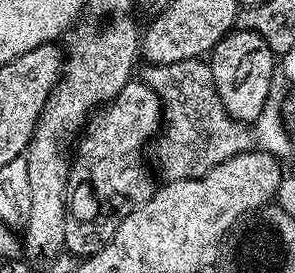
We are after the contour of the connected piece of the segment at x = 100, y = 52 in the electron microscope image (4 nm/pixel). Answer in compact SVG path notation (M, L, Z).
M128 17L122 18L121 21L110 22L101 31L100 37L96 37L96 33L92 29L86 30L84 34L75 33L73 32L67 38L67 41L69 40L68 49L66 45L64 71L60 75L60 82L48 97L46 107L36 124L32 141L26 150L28 170L30 171L30 215L26 226L26 232L28 232L26 253L28 257L29 255L44 257L47 253L59 251L60 244L64 241L64 220L67 222L70 217L70 176L68 177L70 153L68 157L68 141L74 140L73 142L75 142L81 136L85 126L89 124L94 110L107 102L113 101L122 91L122 87L126 87L128 82L133 80L132 68L136 65L136 57L138 61L142 53L141 30L139 28L136 30L135 23Z

